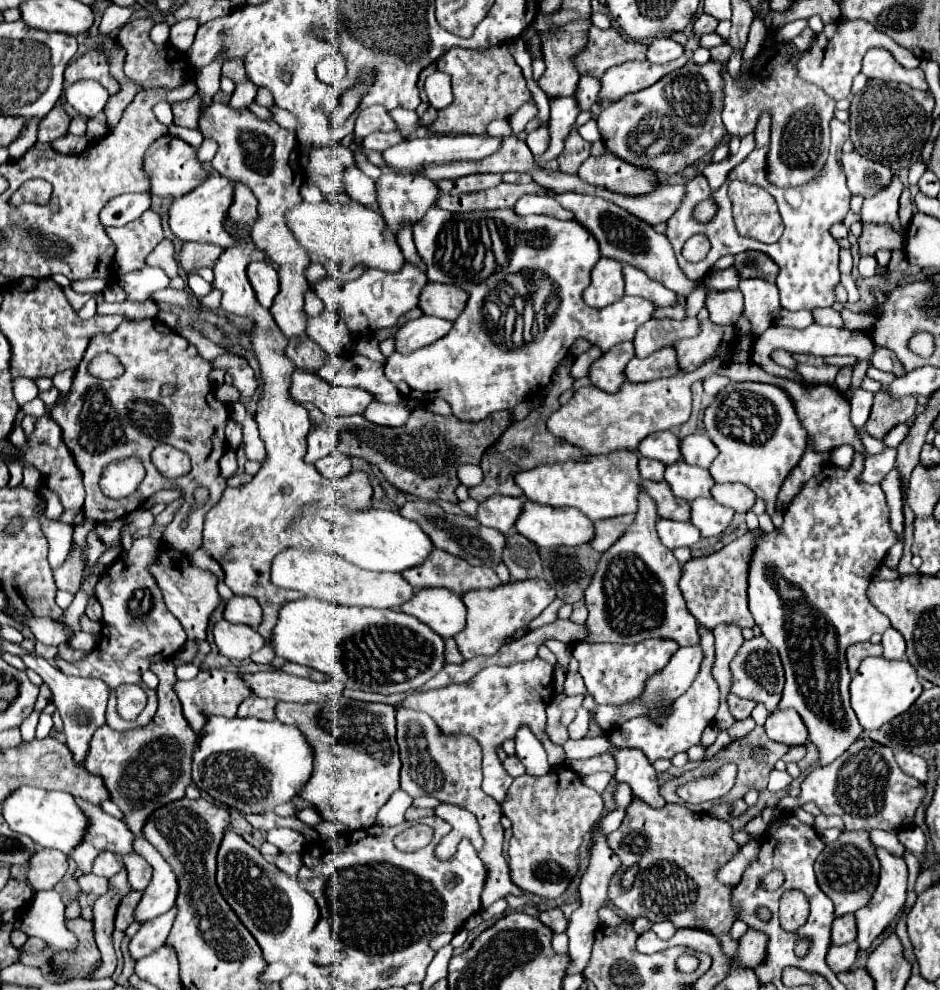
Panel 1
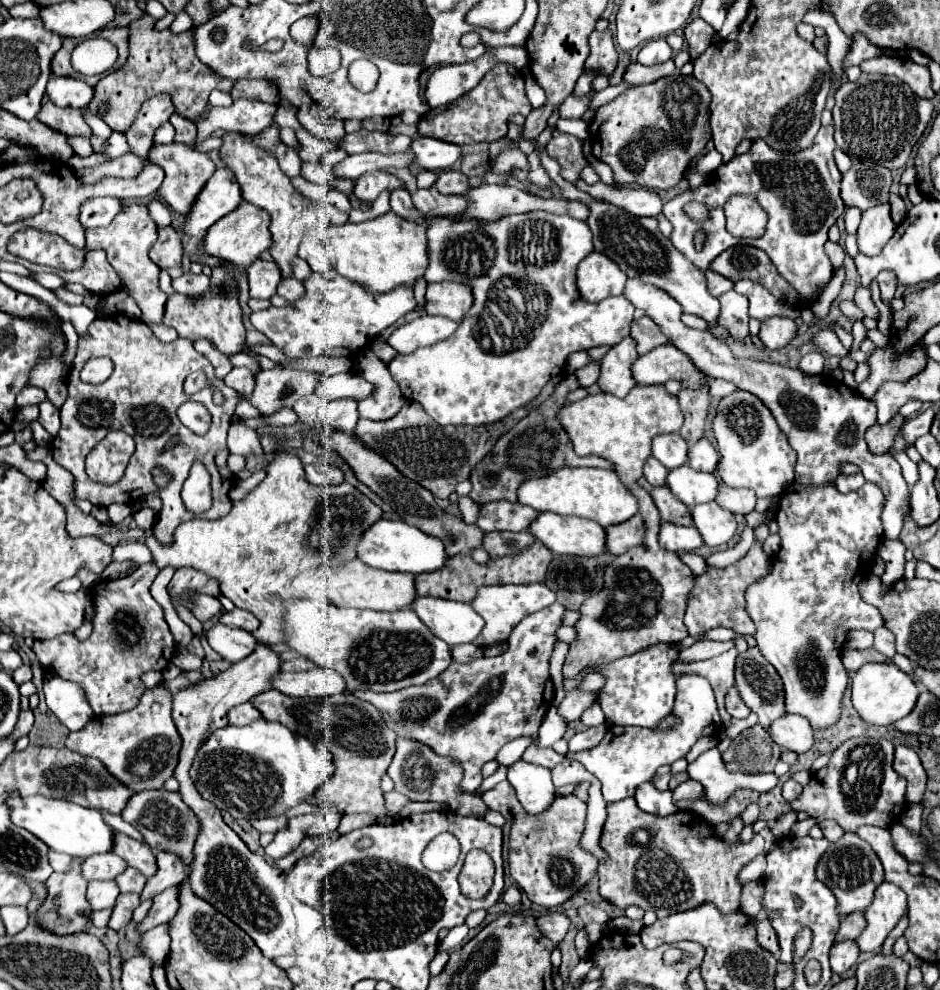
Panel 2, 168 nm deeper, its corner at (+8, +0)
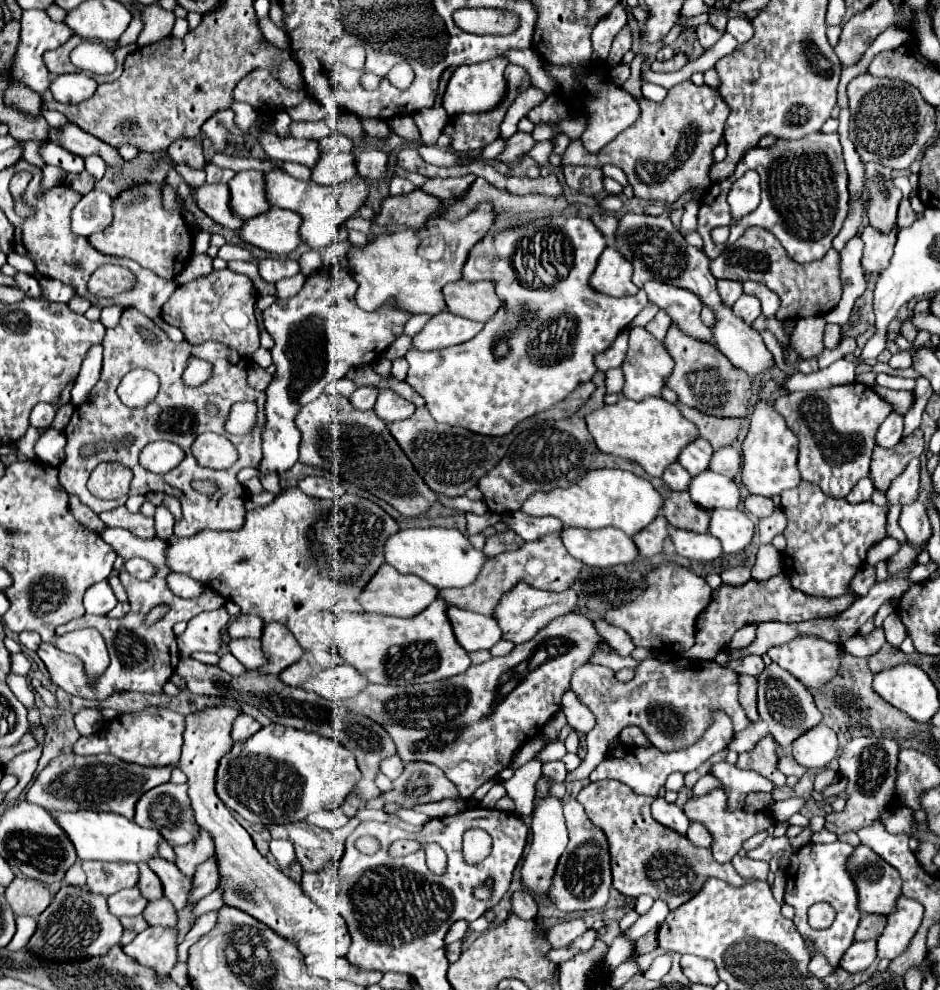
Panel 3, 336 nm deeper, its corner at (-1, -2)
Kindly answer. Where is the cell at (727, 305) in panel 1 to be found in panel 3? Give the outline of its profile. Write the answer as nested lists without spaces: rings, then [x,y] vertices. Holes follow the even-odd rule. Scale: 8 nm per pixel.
[[[742,294],[736,304],[732,306],[734,314],[740,316],[746,324],[752,324],[762,312],[760,312],[760,302],[754,298],[754,296],[748,296],[748,294]]]

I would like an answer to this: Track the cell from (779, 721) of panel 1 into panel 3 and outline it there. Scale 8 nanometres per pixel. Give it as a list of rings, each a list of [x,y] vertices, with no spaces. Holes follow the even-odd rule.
[[[818,724],[810,732],[804,732],[798,740],[794,740],[790,748],[792,748],[792,756],[802,766],[826,768],[830,760],[836,756],[838,738],[828,726]]]

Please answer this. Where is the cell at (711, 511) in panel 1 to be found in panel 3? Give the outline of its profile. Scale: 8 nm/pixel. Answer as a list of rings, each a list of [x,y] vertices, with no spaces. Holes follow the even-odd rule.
[[[716,508],[710,514],[710,532],[722,542],[724,554],[736,554],[750,544],[754,524],[738,508]]]

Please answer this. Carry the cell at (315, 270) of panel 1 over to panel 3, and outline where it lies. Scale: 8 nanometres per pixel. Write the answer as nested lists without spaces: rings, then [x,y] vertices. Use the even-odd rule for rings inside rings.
[[[316,250],[304,252],[304,254],[300,256],[298,264],[300,264],[300,272],[302,272],[304,276],[310,276],[310,274],[314,274],[316,270],[322,268],[322,260],[320,260],[320,254],[318,254]]]

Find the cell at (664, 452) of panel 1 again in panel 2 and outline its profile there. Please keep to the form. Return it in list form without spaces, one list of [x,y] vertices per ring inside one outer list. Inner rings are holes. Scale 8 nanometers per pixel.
[[[661,434],[653,440],[653,456],[669,470],[687,464],[689,444],[679,434]]]

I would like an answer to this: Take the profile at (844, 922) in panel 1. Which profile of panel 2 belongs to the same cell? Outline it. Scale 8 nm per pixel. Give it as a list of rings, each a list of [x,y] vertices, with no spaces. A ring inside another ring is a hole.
[[[853,912],[853,914],[845,916],[841,920],[841,928],[837,932],[837,942],[857,940],[859,934],[865,930],[865,926],[867,926],[867,920],[865,920],[865,914],[863,912]]]

